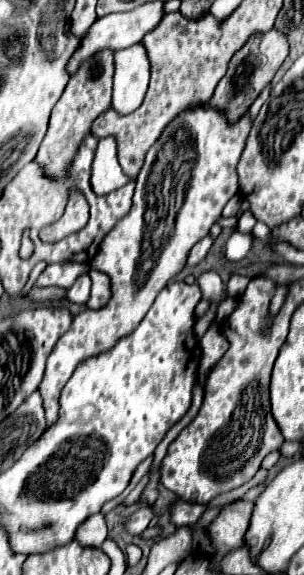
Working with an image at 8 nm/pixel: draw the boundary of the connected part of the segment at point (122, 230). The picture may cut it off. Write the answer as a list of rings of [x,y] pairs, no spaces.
[[[205,104],[189,108],[181,112],[181,116],[175,116],[165,126],[165,132],[161,132],[159,140],[149,148],[145,156],[145,164],[137,176],[135,196],[131,210],[115,224],[115,228],[105,236],[101,242],[101,248],[97,250],[95,258],[91,260],[91,268],[105,272],[111,280],[111,298],[109,302],[99,310],[83,310],[73,318],[71,328],[65,332],[65,336],[59,338],[55,344],[51,356],[47,358],[45,376],[39,384],[39,392],[43,398],[47,428],[57,422],[59,416],[59,396],[61,388],[67,384],[75,368],[87,360],[89,356],[97,356],[101,352],[107,352],[117,340],[129,336],[137,324],[145,318],[147,310],[151,308],[157,294],[165,288],[165,284],[177,276],[187,262],[187,256],[191,248],[209,234],[209,228],[221,218],[223,206],[237,194],[237,162],[241,158],[245,140],[251,130],[251,116],[249,112],[237,120],[237,124],[229,124],[217,108],[209,108]]]

